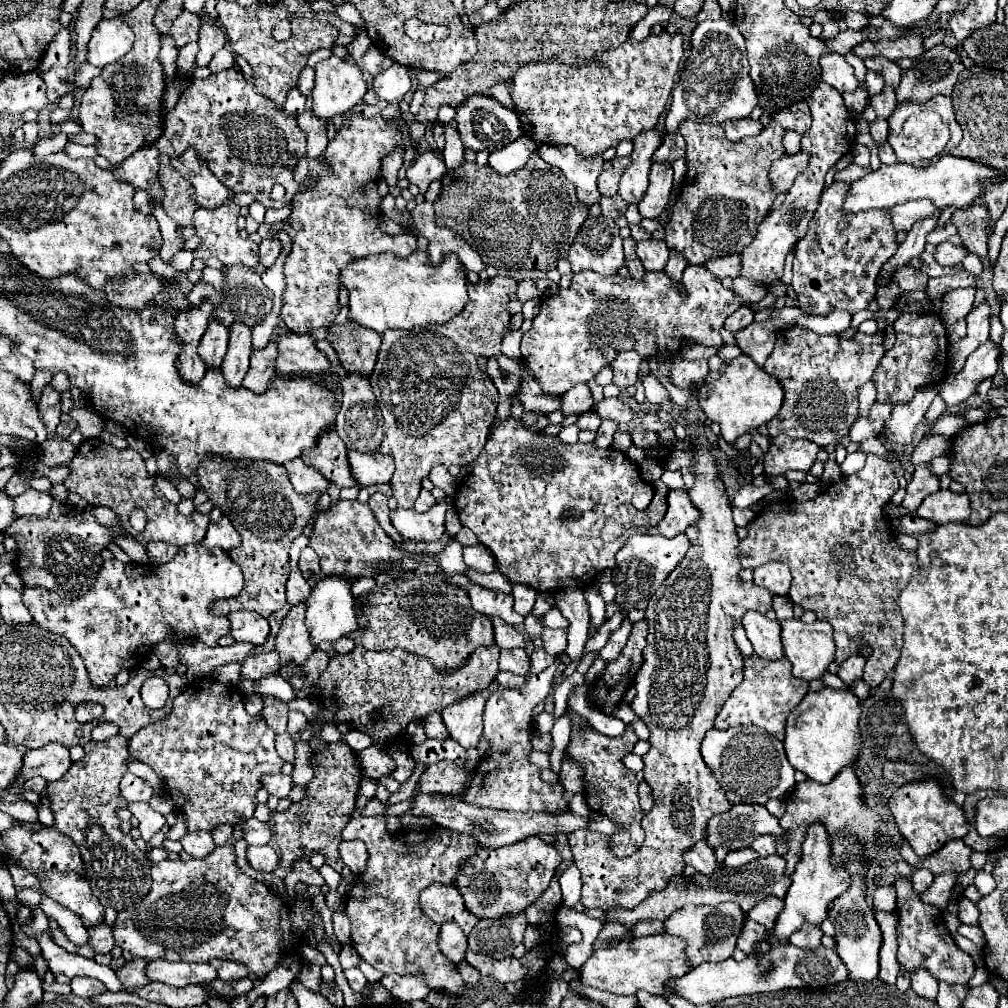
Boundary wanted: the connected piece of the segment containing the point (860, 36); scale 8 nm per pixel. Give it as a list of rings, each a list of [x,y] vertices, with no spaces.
[[[847,29],[845,33],[839,33],[835,39],[827,39],[827,43],[829,43],[831,51],[847,55],[851,51],[851,47],[855,47],[859,41],[865,41],[865,39],[867,39],[865,31],[851,31],[851,29]]]

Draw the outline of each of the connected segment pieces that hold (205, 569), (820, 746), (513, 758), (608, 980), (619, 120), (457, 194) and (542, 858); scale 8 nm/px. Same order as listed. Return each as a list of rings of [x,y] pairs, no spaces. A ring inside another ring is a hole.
[[[185,545],[179,549],[177,557],[161,567],[149,565],[135,565],[135,563],[121,563],[117,559],[105,561],[97,573],[97,581],[89,595],[83,595],[81,599],[63,599],[57,593],[33,587],[23,589],[23,603],[33,613],[33,619],[39,625],[45,625],[45,629],[57,631],[59,635],[65,635],[73,647],[77,647],[79,655],[85,661],[85,667],[89,671],[89,677],[93,685],[103,687],[109,685],[119,671],[133,669],[139,663],[147,659],[151,649],[161,641],[183,641],[183,639],[199,639],[201,643],[215,647],[217,641],[229,633],[229,621],[227,617],[211,617],[209,607],[213,599],[225,599],[235,597],[243,587],[243,575],[241,569],[229,559],[229,553],[223,549],[207,549],[203,545]]]
[[[823,687],[815,693],[807,693],[803,701],[789,713],[785,727],[785,753],[789,763],[803,771],[817,783],[831,783],[841,769],[853,767],[861,755],[863,741],[859,729],[861,705],[859,699],[847,691],[835,691]]]
[[[555,655],[555,663],[547,667],[539,675],[531,675],[525,687],[519,689],[495,689],[485,705],[483,713],[483,737],[491,745],[491,753],[477,767],[477,775],[473,777],[469,789],[461,793],[461,799],[469,805],[485,805],[491,809],[505,811],[549,811],[559,813],[569,809],[569,801],[563,797],[565,787],[561,783],[549,785],[541,779],[541,769],[529,761],[533,753],[531,737],[533,737],[533,709],[543,703],[551,693],[551,681],[561,665],[561,655]]]
[[[649,935],[595,951],[579,969],[579,981],[583,987],[595,987],[617,995],[635,995],[639,989],[653,995],[669,995],[669,991],[665,991],[665,981],[681,977],[689,969],[689,961],[685,959],[685,941],[671,935]]]
[[[663,31],[659,37],[649,35],[643,41],[629,39],[621,47],[597,55],[597,59],[585,67],[569,67],[565,63],[523,65],[515,75],[515,87],[511,91],[523,135],[535,139],[537,143],[571,145],[585,157],[617,147],[617,143],[623,139],[635,139],[641,131],[657,127],[675,85],[675,73],[681,57],[683,37],[679,33],[671,37],[667,31]]]
[[[467,151],[465,163],[453,171],[447,171],[441,183],[441,195],[433,203],[435,223],[459,233],[481,255],[485,265],[495,265],[499,269],[555,269],[557,259],[565,257],[569,243],[573,243],[581,223],[589,217],[589,207],[577,199],[575,185],[569,183],[557,167],[545,163],[537,153],[531,155],[523,169],[507,177],[499,177],[487,165],[477,167],[473,151]]]
[[[525,837],[519,843],[499,849],[477,845],[475,853],[459,867],[455,887],[461,891],[467,911],[479,919],[517,915],[535,903],[545,887],[549,887],[549,881],[555,875],[559,863],[561,853],[539,837]]]

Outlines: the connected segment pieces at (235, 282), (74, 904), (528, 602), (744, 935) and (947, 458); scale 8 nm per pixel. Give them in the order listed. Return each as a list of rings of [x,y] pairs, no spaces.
[[[233,265],[223,273],[223,301],[215,305],[213,317],[227,323],[227,327],[233,321],[243,321],[251,327],[261,323],[271,313],[273,291],[267,289],[261,277],[247,267]]]
[[[45,871],[37,875],[41,879],[43,891],[55,899],[59,905],[75,911],[85,927],[99,925],[105,917],[105,907],[97,901],[97,897],[89,889],[89,881],[81,875],[59,873],[59,871]]]
[[[513,585],[513,597],[515,597],[515,607],[513,609],[521,615],[529,615],[533,605],[535,605],[537,591],[533,591],[531,587],[525,587],[525,585]]]
[[[745,917],[743,931],[741,931],[739,939],[737,939],[737,947],[749,955],[749,947],[753,947],[753,943],[757,943],[757,939],[761,939],[761,935],[765,935],[765,931],[767,929],[763,925],[759,925],[759,923]]]
[[[943,455],[943,457],[935,457],[935,459],[931,459],[931,471],[935,473],[935,475],[945,475],[945,473],[949,473],[949,469],[951,469],[951,455]]]

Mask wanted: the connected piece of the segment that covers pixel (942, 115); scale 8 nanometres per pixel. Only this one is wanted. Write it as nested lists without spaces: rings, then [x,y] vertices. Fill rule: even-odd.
[[[937,95],[923,105],[921,103],[901,103],[901,105],[897,105],[897,109],[893,111],[893,115],[887,121],[889,121],[887,143],[893,147],[893,151],[901,163],[909,163],[915,167],[933,165],[935,161],[941,159],[941,153],[947,153],[951,147],[957,147],[963,139],[961,125],[955,121],[951,99],[943,97],[943,95]],[[929,141],[947,141],[947,149],[943,151],[943,143],[941,143],[941,153],[935,155],[933,159],[925,159],[923,149],[925,149],[925,153],[929,153]],[[923,145],[927,145],[927,147],[923,147]]]

